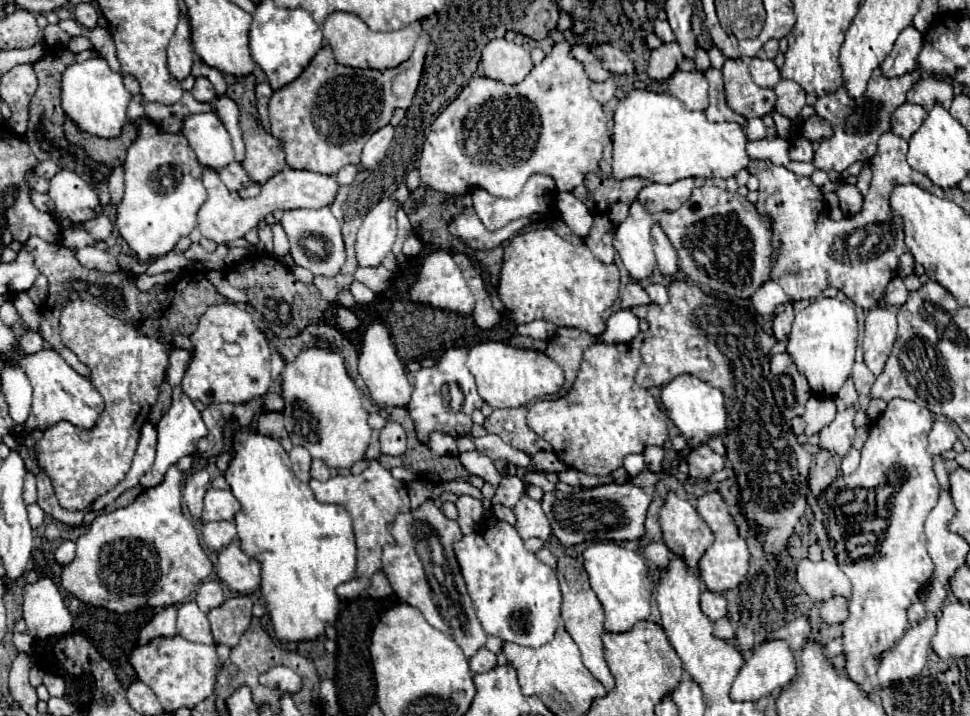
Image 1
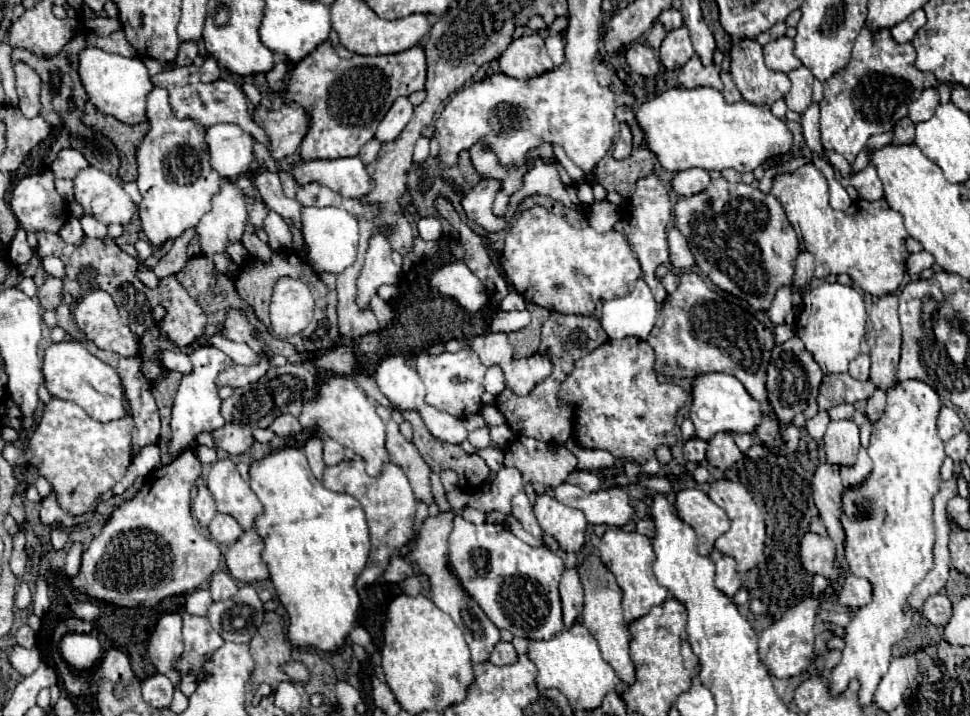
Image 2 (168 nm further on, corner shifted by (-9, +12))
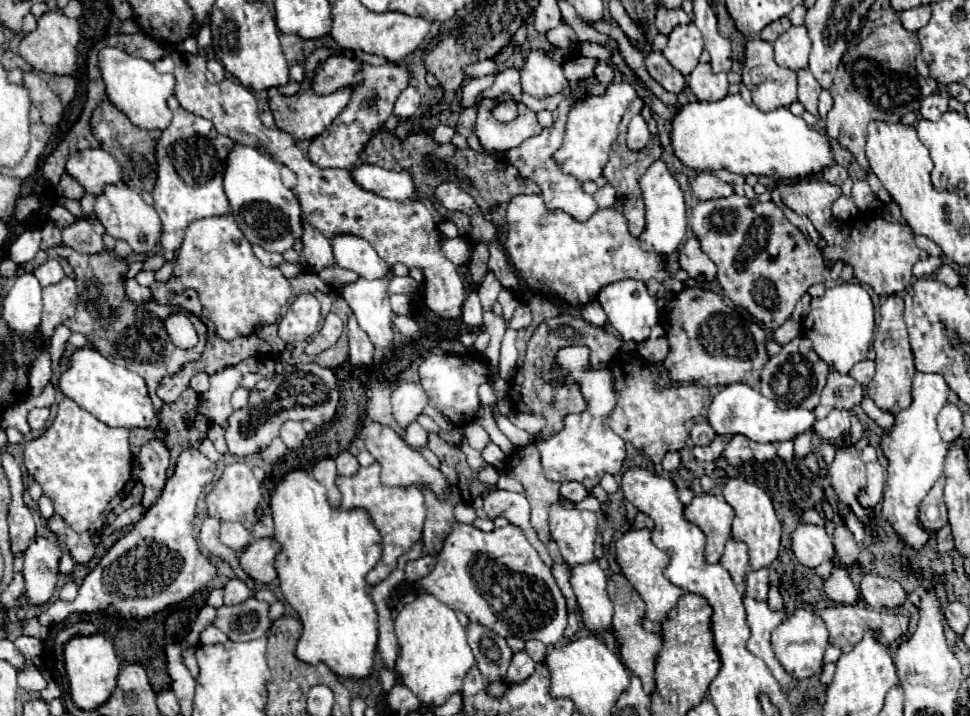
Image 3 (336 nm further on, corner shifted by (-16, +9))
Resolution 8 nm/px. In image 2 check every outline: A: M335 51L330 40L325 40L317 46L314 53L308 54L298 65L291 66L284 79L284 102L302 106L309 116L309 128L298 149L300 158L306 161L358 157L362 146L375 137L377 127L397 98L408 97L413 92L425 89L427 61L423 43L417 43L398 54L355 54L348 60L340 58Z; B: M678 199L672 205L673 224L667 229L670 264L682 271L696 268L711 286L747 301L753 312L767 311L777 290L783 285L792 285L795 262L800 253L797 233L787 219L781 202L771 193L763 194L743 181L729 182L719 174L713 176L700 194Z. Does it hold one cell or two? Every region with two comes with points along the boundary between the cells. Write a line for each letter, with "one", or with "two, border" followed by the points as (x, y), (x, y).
A: one
B: two, border (671, 225), (685, 238), (688, 249), (692, 253), (695, 267)

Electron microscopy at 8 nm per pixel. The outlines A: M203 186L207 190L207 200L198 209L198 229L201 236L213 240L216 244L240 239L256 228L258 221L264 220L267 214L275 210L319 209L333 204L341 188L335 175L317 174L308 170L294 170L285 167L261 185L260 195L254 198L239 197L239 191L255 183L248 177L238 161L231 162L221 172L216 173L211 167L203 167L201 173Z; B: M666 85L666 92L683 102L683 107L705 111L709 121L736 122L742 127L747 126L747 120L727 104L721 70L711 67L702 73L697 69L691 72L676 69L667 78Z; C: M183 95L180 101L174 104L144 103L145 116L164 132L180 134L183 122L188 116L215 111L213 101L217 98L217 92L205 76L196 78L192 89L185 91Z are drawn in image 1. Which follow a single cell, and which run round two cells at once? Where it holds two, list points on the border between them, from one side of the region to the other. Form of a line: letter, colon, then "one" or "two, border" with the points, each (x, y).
A: two, border (217, 173), (219, 179), (233, 193), (237, 194)
B: two, border (705, 73), (705, 80), (708, 84), (708, 104), (705, 111)
C: two, border (189, 90), (197, 100), (212, 103)

